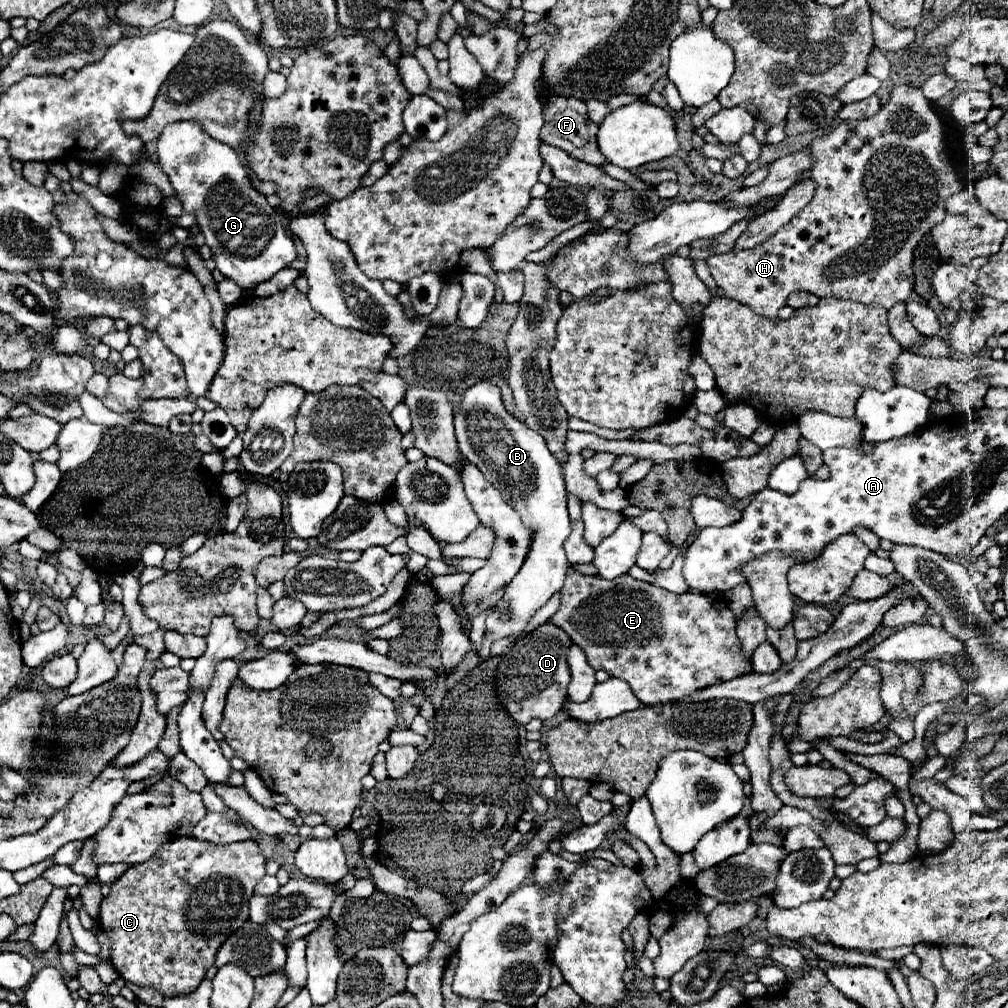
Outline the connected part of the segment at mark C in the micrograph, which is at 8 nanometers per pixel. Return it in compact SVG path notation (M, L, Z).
M182 836L160 846L148 862L130 866L110 886L110 894L102 900L98 914L100 926L112 942L112 966L124 980L154 988L168 998L194 992L204 980L206 970L214 964L216 952L226 942L228 934L248 920L248 900L254 886L266 874L264 862L266 858L260 854L254 840L212 844Z

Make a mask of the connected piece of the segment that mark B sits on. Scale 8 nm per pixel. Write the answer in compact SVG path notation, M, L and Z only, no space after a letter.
M482 380L468 388L462 398L460 410L454 416L454 428L462 456L476 464L488 478L488 482L492 482L492 486L498 486L504 500L520 512L524 526L532 530L532 542L526 560L516 578L508 586L504 586L502 602L506 602L508 612L496 606L486 618L484 642L476 652L476 658L482 662L490 656L490 648L496 640L520 636L532 616L548 602L554 592L562 588L566 572L570 568L562 544L570 536L572 528L566 510L566 484L558 460L548 450L540 434L528 430L528 426L506 412L500 400L498 386Z

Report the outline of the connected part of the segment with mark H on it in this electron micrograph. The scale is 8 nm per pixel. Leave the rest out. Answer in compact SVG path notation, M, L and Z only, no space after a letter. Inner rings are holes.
M902 80L892 86L888 104L884 104L876 116L840 122L834 130L814 138L810 150L810 178L816 184L810 204L794 216L788 226L762 242L762 246L710 256L706 262L712 278L728 298L748 304L756 314L772 322L778 320L778 310L786 304L788 296L798 290L816 296L856 300L886 310L898 302L906 302L914 290L914 250L946 216L946 200L964 186L944 154L942 122L930 102L920 88Z

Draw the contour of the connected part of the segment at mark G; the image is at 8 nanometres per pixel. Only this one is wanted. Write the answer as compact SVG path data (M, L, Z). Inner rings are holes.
M174 122L168 124L158 136L156 156L158 164L170 178L176 198L182 202L182 210L196 216L196 224L212 250L212 258L216 260L216 268L226 278L232 278L244 286L244 290L252 290L256 284L272 278L278 270L286 268L296 258L296 246L288 230L288 216L280 208L270 206L266 196L254 188L250 166L240 162L240 156L234 148L208 136L198 122Z

